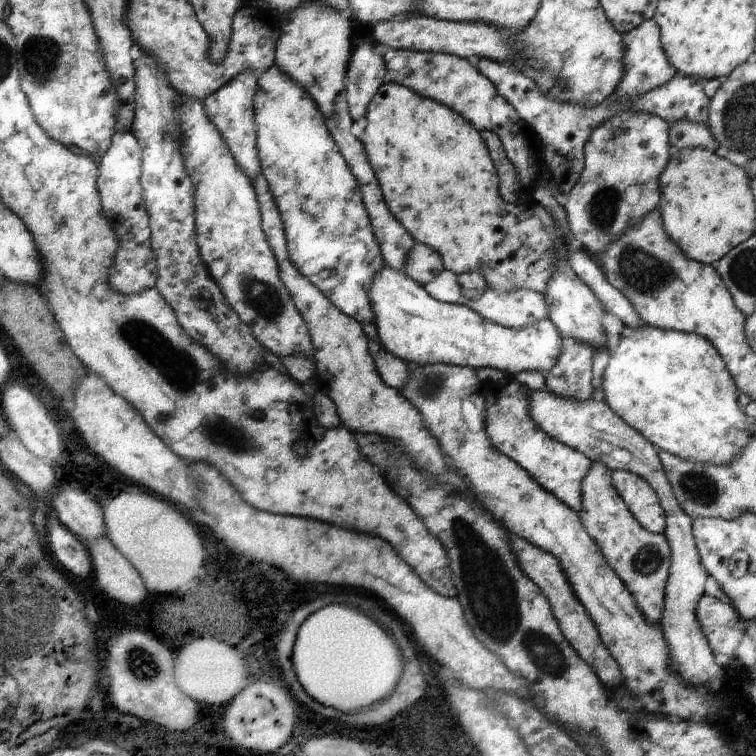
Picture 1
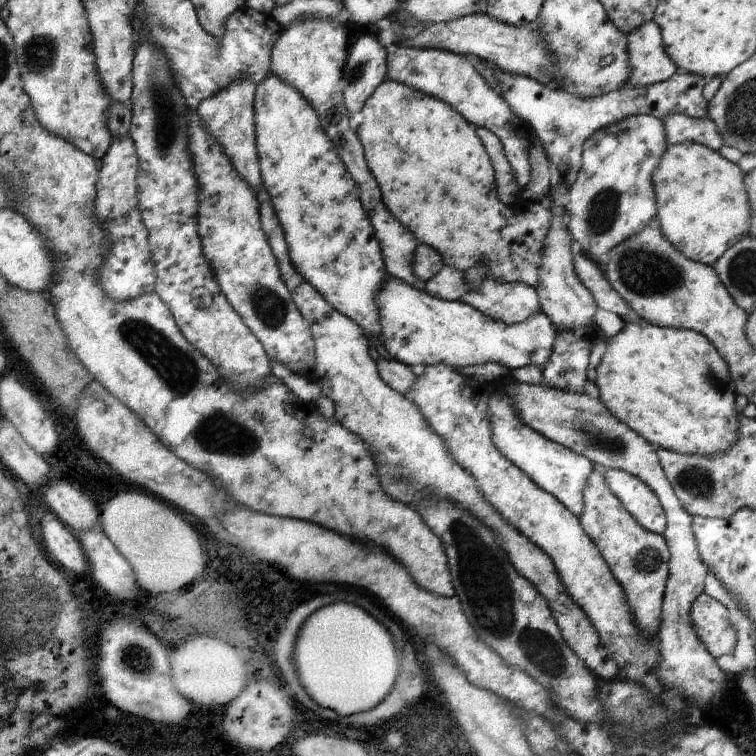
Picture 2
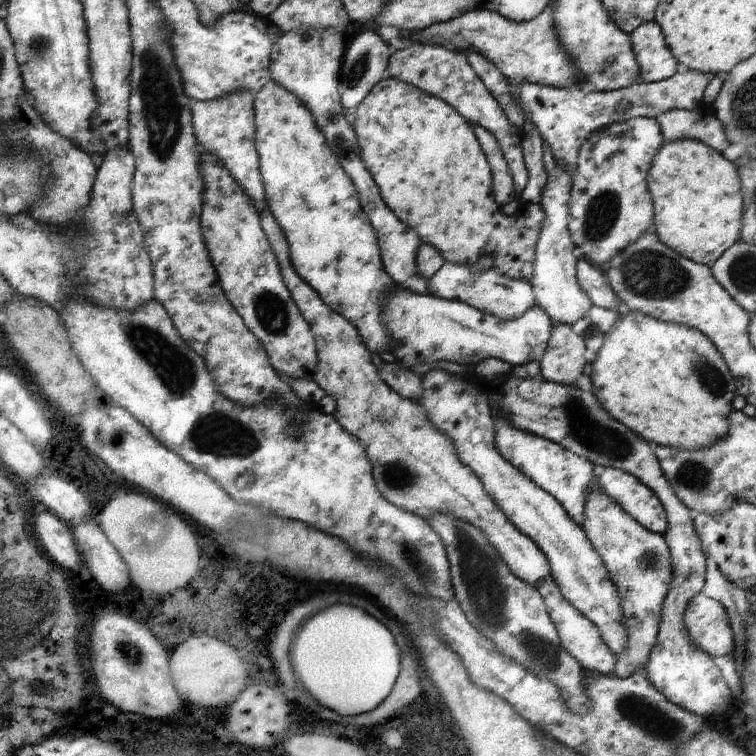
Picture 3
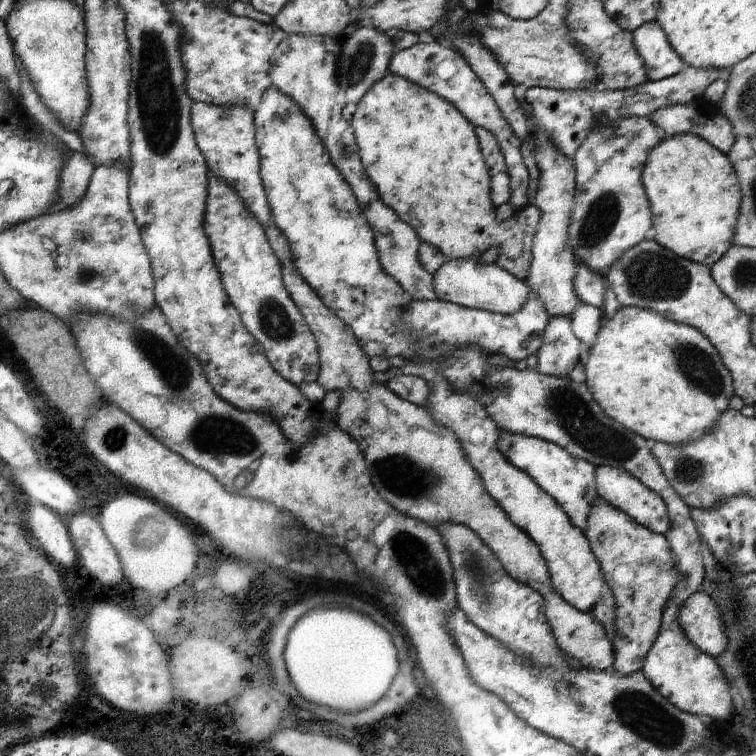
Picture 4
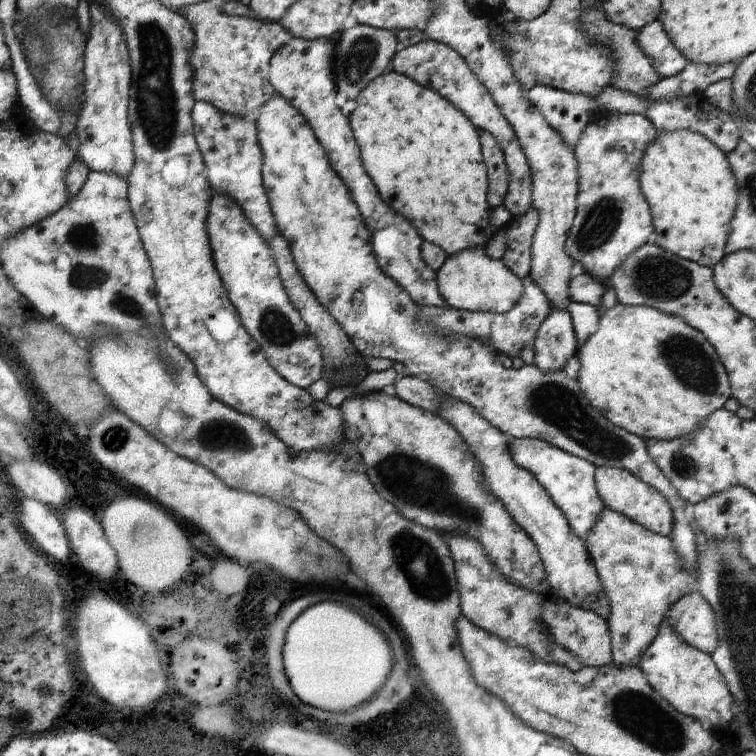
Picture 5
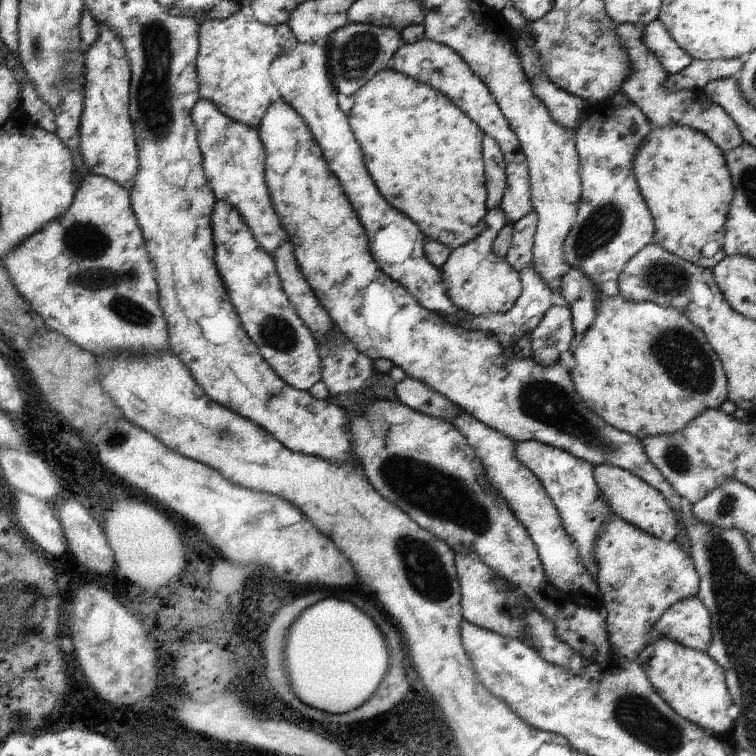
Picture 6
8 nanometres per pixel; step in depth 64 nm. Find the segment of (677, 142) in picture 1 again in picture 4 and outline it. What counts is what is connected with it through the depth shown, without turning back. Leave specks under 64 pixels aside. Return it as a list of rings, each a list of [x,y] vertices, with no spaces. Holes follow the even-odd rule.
[[[702,96],[695,98],[689,104],[672,104],[671,106],[665,106],[665,108],[657,108],[655,112],[649,114],[649,120],[657,126],[665,138],[682,134],[695,135],[714,146],[721,154],[727,154],[729,148],[735,142],[733,128],[727,122],[727,118],[719,112],[717,107],[709,104]]]

